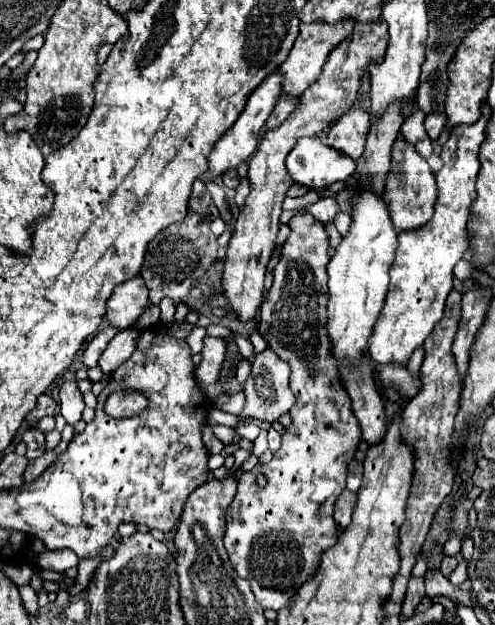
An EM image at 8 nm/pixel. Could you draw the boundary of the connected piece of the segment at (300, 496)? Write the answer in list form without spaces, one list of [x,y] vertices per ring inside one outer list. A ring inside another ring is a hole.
[[[296,215],[290,219],[290,237],[282,245],[282,255],[274,267],[274,283],[268,289],[268,295],[260,307],[260,325],[258,331],[266,339],[266,345],[290,365],[290,389],[296,397],[294,407],[290,409],[292,425],[286,427],[282,435],[282,447],[274,453],[272,461],[266,465],[256,465],[252,471],[242,471],[238,477],[238,491],[232,505],[226,511],[226,535],[224,547],[228,551],[230,563],[240,577],[250,581],[256,601],[264,609],[282,609],[288,605],[292,595],[300,585],[314,573],[320,563],[320,555],[338,541],[336,525],[332,519],[332,509],[346,487],[348,463],[354,459],[354,453],[360,443],[360,423],[350,407],[350,397],[338,375],[338,365],[332,355],[330,335],[326,331],[326,265],[328,257],[328,235],[324,225],[310,215]],[[264,473],[268,485],[260,489],[254,483],[254,477]]]

